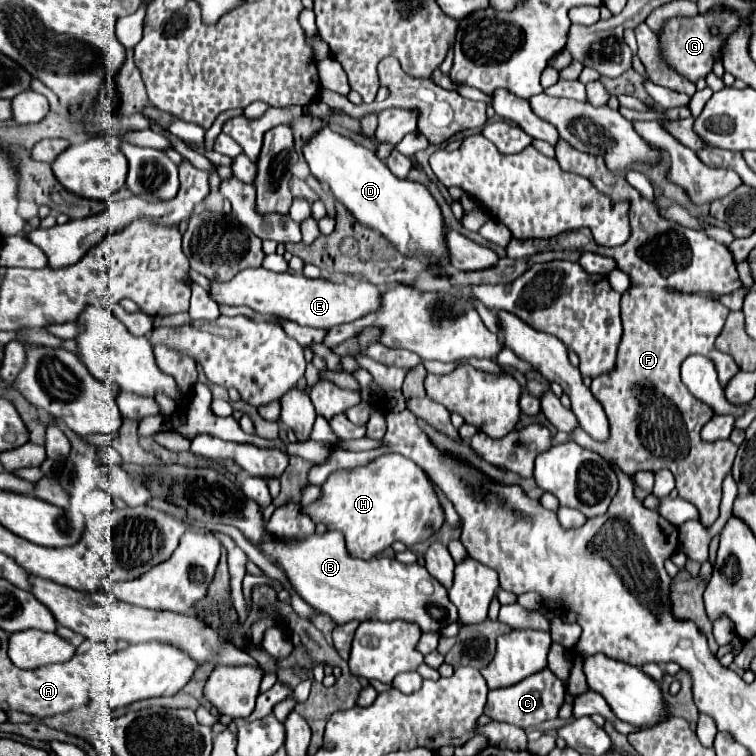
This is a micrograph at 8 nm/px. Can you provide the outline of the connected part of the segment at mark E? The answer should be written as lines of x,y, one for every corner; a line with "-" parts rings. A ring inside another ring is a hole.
244,269
228,283
212,283
210,297
216,303
226,305
248,305
260,315
276,315
292,319
300,325
330,329
334,325
352,323
372,311
380,309
382,291
368,281
328,281
328,279
306,279
296,273
274,273
268,269

